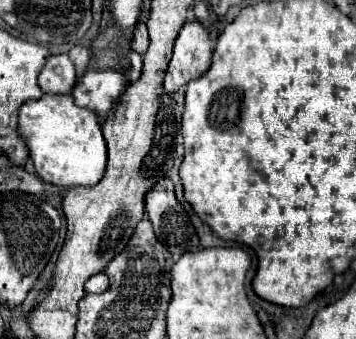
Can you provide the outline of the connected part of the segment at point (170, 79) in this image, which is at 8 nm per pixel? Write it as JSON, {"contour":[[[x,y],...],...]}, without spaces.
{"contour":[[[197,19],[185,21],[165,73],[165,91],[177,91],[191,79],[201,77],[211,65],[211,53],[213,49],[207,27]]]}

